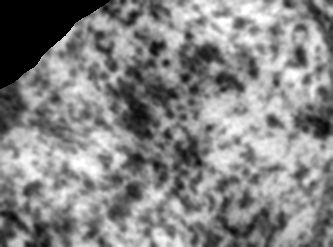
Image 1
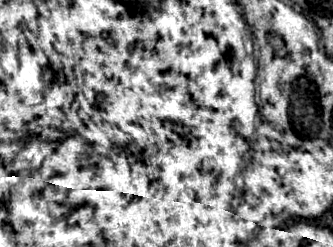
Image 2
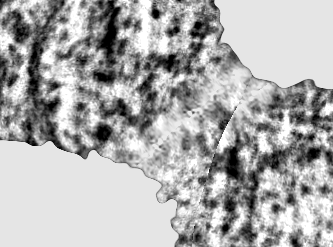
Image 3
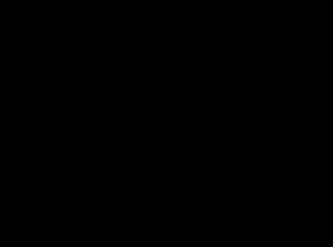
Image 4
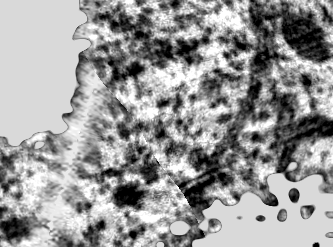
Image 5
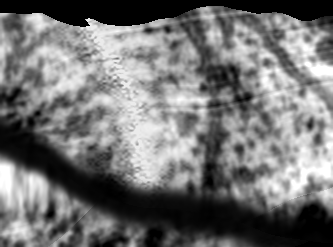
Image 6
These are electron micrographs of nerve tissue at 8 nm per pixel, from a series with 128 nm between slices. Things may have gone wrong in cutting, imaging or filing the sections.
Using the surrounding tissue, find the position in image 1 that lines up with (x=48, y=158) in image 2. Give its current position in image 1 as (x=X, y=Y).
(x=157, y=190)

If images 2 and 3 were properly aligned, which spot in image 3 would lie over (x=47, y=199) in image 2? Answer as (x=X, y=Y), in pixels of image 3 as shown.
(x=251, y=226)

